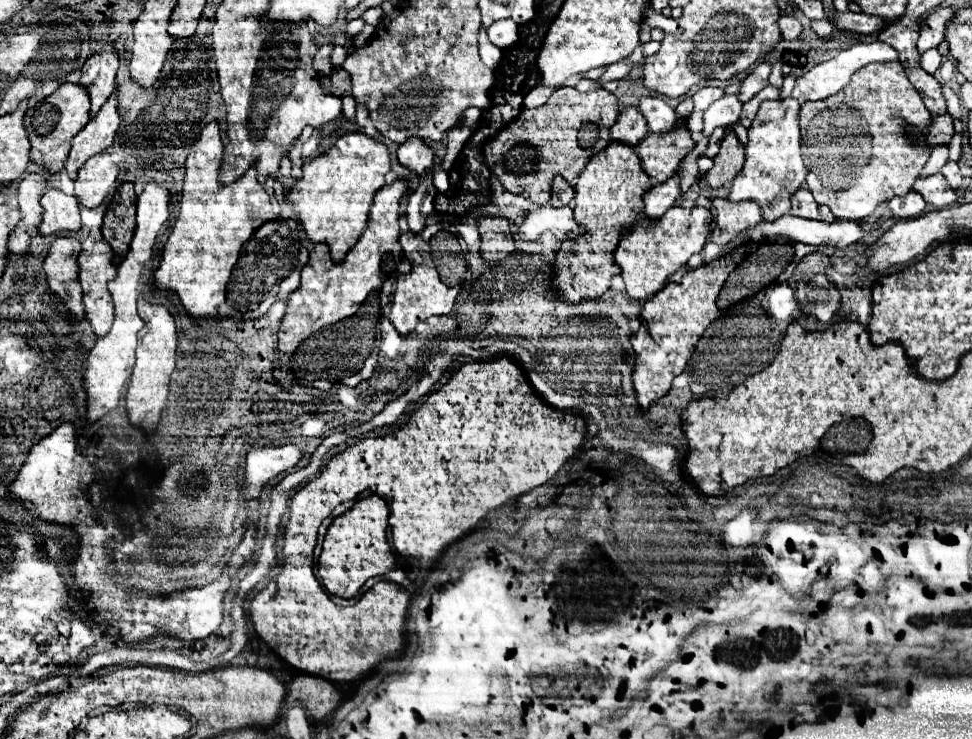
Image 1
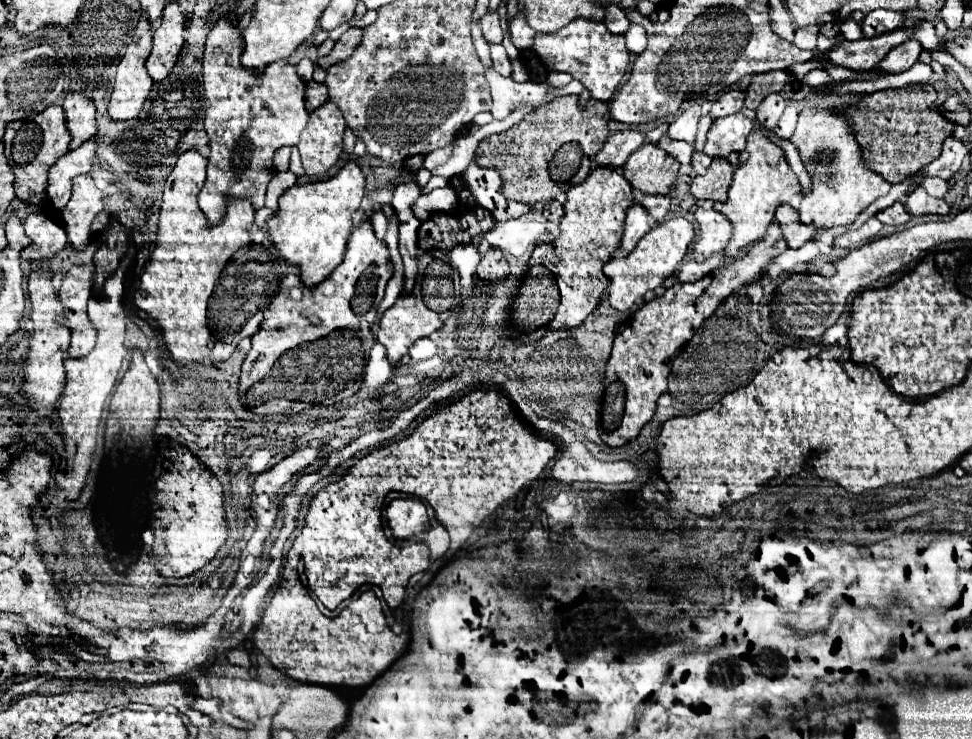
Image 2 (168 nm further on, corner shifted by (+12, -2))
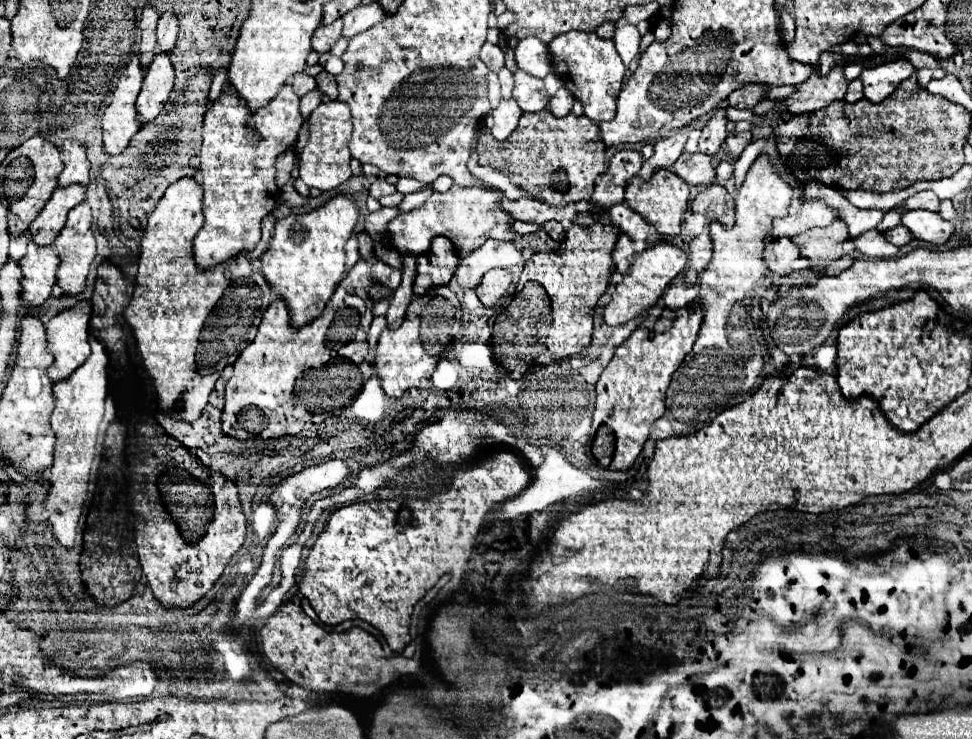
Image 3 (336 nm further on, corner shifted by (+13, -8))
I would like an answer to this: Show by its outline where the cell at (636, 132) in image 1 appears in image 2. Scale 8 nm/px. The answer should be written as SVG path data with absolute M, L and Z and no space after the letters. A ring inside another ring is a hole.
M616 131L608 137L606 147L596 155L596 167L620 169L630 153L638 151L644 145L644 137L638 131Z

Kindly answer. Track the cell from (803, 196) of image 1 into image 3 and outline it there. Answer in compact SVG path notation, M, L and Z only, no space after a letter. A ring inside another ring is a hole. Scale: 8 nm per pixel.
M781 237L775 243L765 245L765 261L775 275L789 275L793 271L793 261L799 259L797 245L789 237Z

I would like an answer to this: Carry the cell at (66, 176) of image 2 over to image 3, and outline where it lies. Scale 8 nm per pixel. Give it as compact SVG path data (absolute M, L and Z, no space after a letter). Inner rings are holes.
M57 187L57 191L53 191L49 203L43 207L43 211L35 217L35 221L31 223L29 231L31 231L31 239L37 245L51 245L55 241L55 237L59 235L61 227L67 221L67 213L81 203L81 199L85 199L85 187Z

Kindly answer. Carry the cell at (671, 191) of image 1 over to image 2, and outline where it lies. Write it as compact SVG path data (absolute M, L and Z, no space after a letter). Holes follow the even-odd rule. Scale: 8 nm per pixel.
M632 205L628 209L628 215L626 215L626 221L624 221L624 233L622 233L624 255L628 255L650 229L652 229L652 219L646 213L646 209L640 207L640 205Z

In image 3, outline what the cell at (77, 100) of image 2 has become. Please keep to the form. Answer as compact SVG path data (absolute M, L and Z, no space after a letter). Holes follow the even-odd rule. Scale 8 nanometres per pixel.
M67 139L61 147L61 157L65 163L65 169L59 175L61 185L69 183L83 183L89 185L89 159L87 159L87 147L75 139Z

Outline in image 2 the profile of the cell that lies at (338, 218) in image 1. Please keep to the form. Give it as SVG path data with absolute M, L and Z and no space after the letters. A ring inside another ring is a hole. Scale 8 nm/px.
M350 161L338 171L336 177L318 183L296 185L280 197L280 207L266 223L266 231L270 243L278 249L278 255L290 265L300 267L300 277L306 287L316 287L342 263L348 237L354 229L352 217L360 209L364 187L366 179L360 167Z

